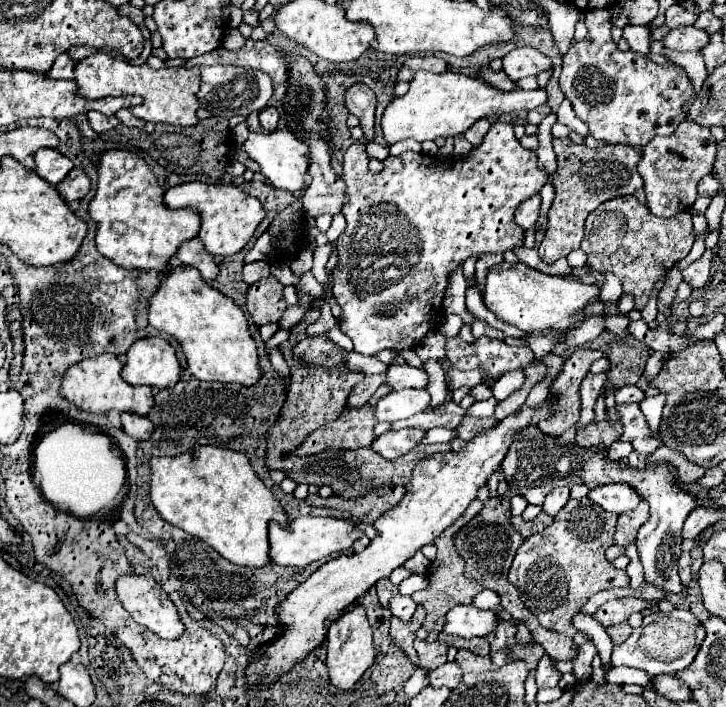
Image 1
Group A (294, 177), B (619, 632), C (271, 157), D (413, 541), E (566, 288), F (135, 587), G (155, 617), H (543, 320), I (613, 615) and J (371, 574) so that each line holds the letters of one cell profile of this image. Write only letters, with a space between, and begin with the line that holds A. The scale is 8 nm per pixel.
A C
B
D J
E H
F G
I

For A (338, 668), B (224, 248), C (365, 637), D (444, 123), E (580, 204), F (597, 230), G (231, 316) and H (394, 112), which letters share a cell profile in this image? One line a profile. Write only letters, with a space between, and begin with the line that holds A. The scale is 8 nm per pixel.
A C
B
D H
E
F
G

